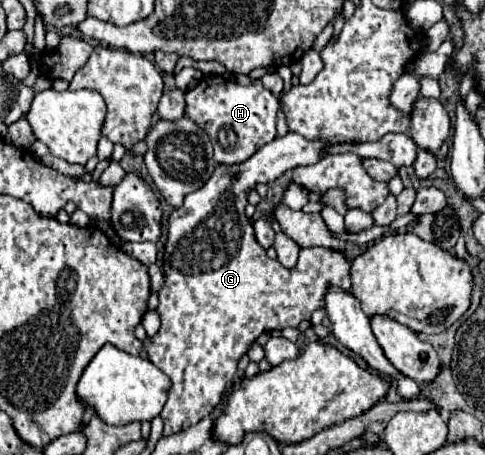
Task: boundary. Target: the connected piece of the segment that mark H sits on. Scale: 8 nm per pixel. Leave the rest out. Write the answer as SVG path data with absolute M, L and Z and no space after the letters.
M203 77L193 89L185 93L185 101L185 115L207 131L215 147L215 161L219 165L243 163L257 149L275 139L279 101L269 89L261 85L261 81L243 87L223 77Z

